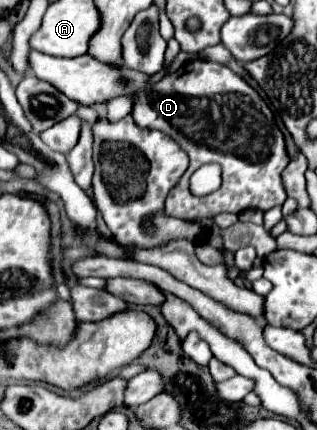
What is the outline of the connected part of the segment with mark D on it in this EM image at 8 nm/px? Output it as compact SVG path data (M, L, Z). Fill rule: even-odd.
M31 51L29 71L39 79L55 85L71 101L87 107L127 95L133 99L131 115L135 125L141 129L163 131L181 145L181 149L189 155L189 167L175 189L171 189L167 195L167 215L177 219L215 217L223 211L267 211L285 203L281 171L289 163L289 157L283 135L261 95L227 65L193 59L181 65L175 73L163 75L157 83L149 83L147 73L127 69L125 65L109 65L91 55L61 59ZM205 163L221 165L223 185L211 195L195 197L189 191L189 177Z

